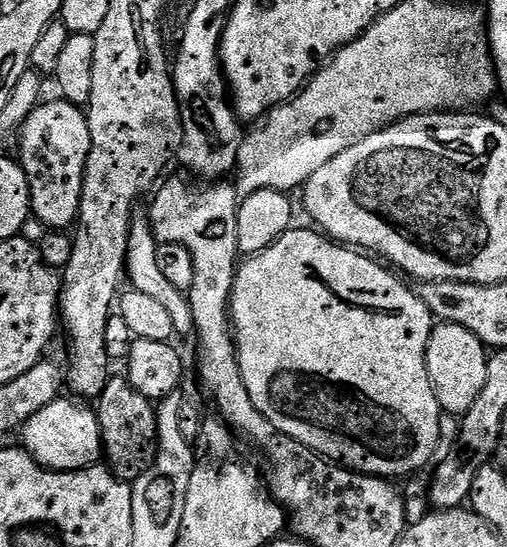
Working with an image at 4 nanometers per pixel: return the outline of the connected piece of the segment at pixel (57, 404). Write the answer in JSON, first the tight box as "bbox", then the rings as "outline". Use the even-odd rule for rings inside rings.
{"bbox":[22,397,101,471],"outline":[[[60,397],[45,405],[45,409],[37,409],[37,413],[33,413],[33,417],[29,417],[26,423],[22,424],[22,450],[26,451],[29,457],[33,457],[35,464],[47,471],[79,471],[83,467],[96,466],[101,459],[101,436],[96,412],[92,408],[90,411],[86,406],[90,407],[86,402],[76,401],[71,397]]]}

